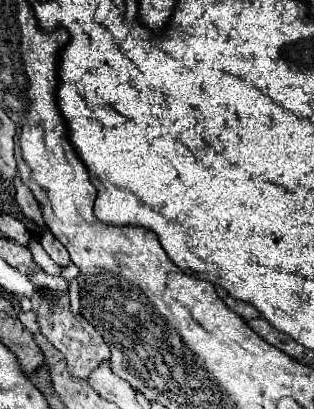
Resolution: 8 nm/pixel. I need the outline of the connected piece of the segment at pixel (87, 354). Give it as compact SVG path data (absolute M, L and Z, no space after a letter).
M44 289L42 291L42 305L36 311L36 321L40 325L42 335L66 357L70 373L74 373L80 379L86 379L102 361L110 359L110 349L102 341L102 337L96 333L96 329L82 319L80 315L74 315L70 311L70 301L68 301L68 291L58 291L58 289Z

